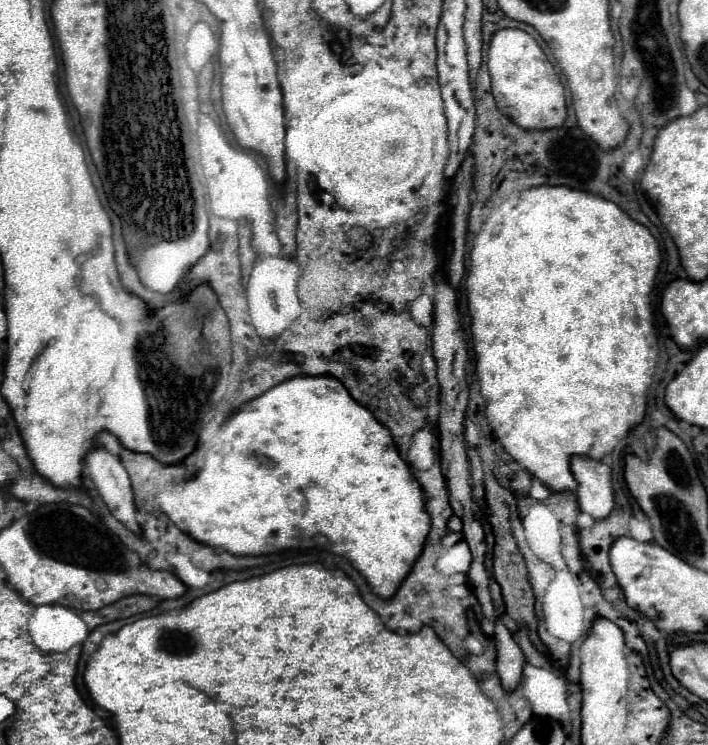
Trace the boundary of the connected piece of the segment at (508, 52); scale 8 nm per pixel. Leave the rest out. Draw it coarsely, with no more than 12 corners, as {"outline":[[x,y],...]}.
{"outline":[[499,30],[487,52],[497,108],[523,130],[565,124],[541,46]]}

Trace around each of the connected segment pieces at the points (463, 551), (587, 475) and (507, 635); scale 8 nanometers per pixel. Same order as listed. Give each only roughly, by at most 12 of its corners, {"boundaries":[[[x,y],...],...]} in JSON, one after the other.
{"boundaries":[[[467,542],[441,554],[435,568],[445,576],[467,572],[471,552]],[[575,456],[577,502],[593,520],[615,510],[611,468]],[[495,622],[497,672],[505,690],[523,676],[523,652],[503,622]]]}

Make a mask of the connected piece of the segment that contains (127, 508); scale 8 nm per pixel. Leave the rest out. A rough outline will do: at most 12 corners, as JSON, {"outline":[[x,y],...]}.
{"outline":[[97,446],[85,458],[111,514],[141,536],[131,480],[121,460]]}

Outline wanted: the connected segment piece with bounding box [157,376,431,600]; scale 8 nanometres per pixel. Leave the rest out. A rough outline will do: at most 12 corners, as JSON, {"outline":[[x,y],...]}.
{"outline":[[331,376],[239,406],[157,504],[235,556],[323,546],[389,600],[431,530]]}

